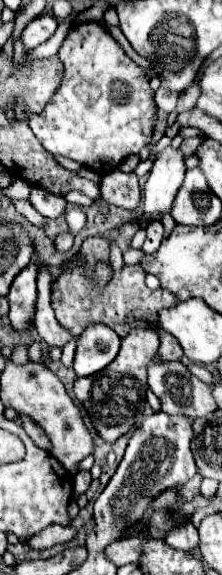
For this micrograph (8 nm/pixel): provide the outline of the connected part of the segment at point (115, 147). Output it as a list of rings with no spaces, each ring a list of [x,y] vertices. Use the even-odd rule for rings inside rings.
[[[99,22],[73,26],[59,48],[59,60],[65,64],[63,82],[43,108],[43,114],[29,114],[29,126],[47,152],[71,158],[105,176],[127,156],[139,154],[151,140],[149,80],[145,80],[143,68],[125,54]]]

